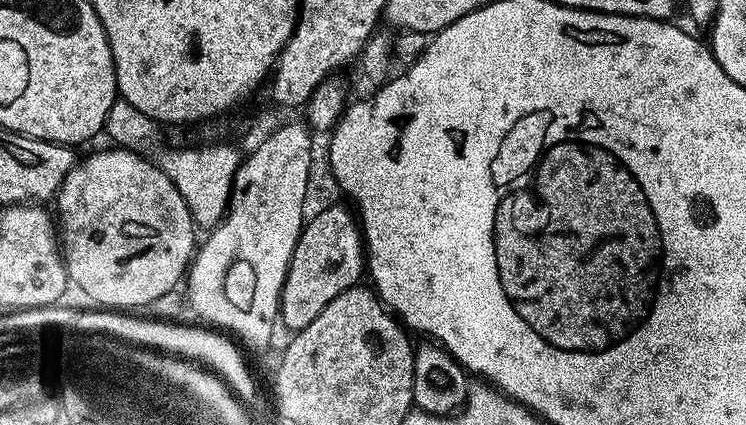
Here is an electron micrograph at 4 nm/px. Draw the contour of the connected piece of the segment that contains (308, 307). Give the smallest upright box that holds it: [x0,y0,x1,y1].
[278,204,366,333]

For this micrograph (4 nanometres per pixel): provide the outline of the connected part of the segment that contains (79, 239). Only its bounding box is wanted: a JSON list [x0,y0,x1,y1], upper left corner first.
[54,146,194,310]

